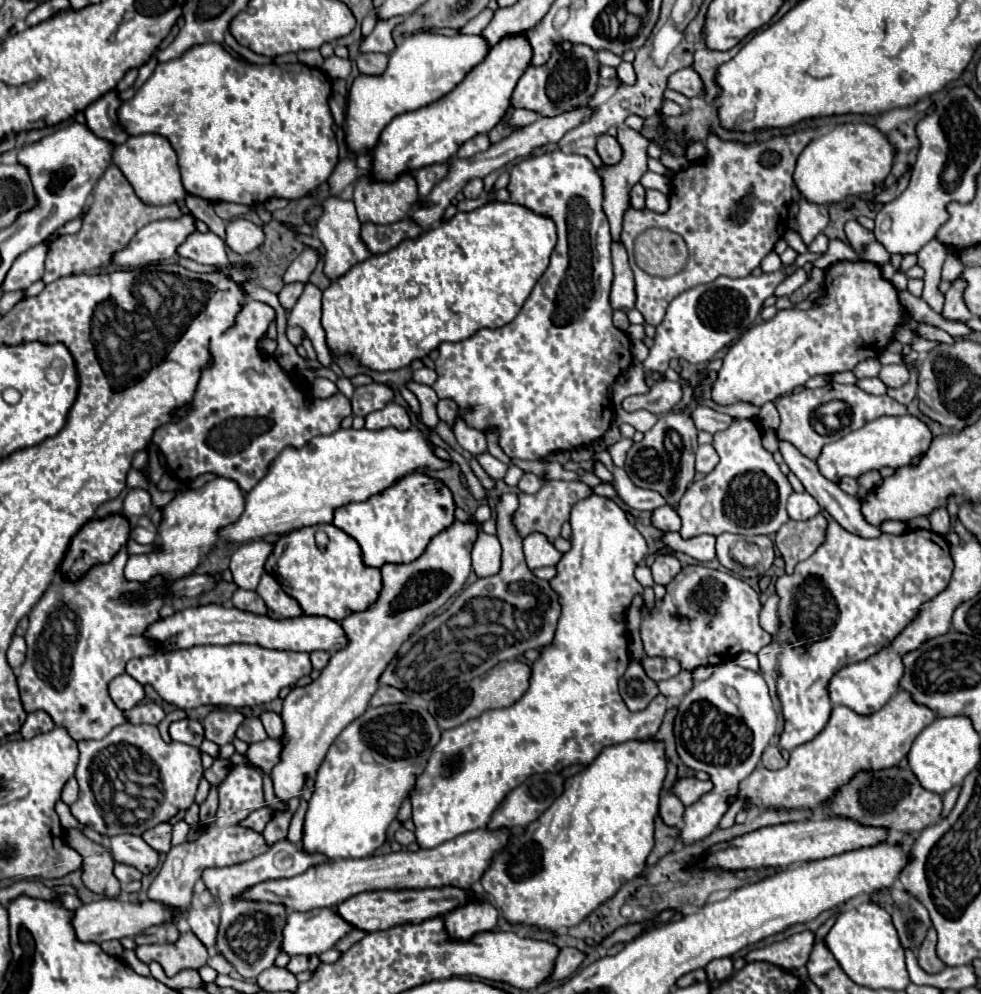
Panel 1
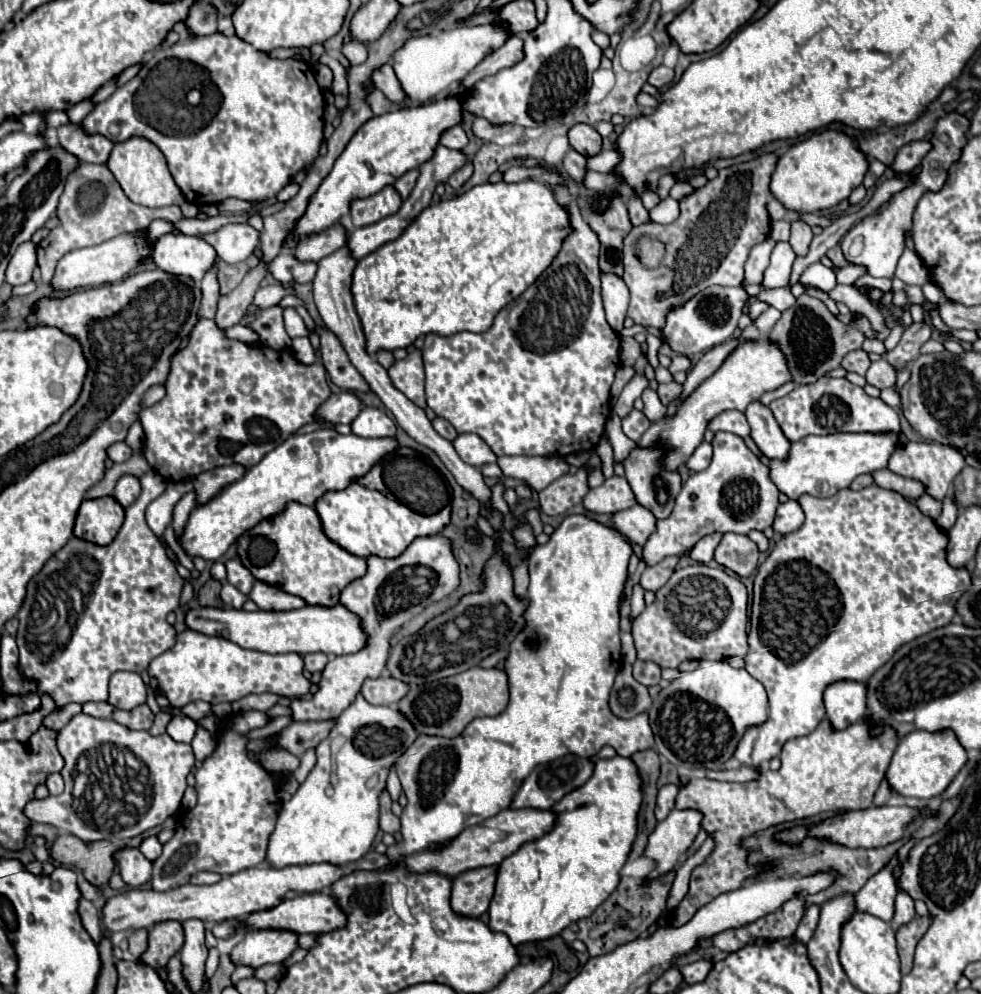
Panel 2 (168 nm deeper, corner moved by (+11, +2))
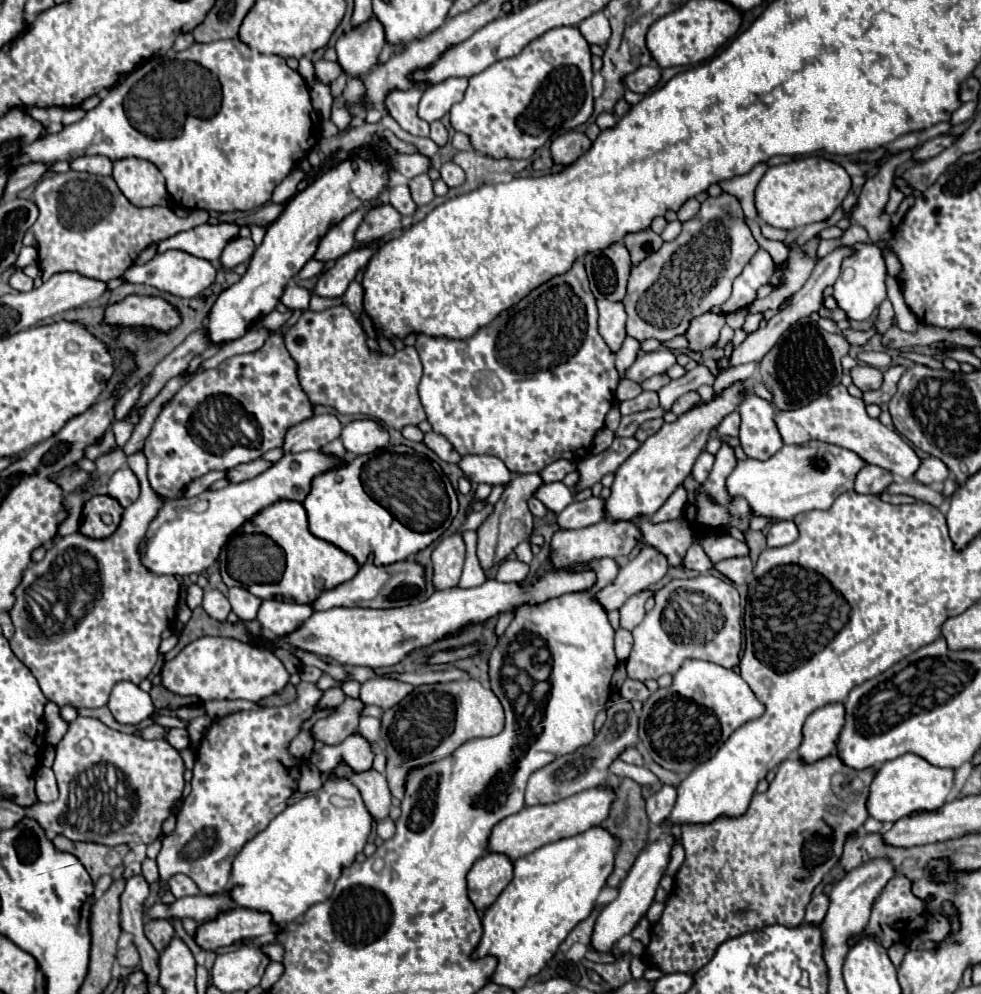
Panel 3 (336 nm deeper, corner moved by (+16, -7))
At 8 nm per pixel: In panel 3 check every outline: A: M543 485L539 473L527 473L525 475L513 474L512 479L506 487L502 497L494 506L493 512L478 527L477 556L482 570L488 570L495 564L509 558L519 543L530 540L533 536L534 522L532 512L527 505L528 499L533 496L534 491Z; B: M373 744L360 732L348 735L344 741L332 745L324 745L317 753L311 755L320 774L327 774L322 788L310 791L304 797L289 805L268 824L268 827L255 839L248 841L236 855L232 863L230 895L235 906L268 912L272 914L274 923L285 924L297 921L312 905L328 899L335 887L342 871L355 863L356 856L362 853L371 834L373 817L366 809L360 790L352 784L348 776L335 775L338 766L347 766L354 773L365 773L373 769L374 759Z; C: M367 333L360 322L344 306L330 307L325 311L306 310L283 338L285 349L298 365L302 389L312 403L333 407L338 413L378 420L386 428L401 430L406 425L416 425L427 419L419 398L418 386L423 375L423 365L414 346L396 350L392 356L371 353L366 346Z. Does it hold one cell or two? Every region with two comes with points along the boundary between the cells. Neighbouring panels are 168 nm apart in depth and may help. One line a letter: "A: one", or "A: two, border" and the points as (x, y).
A: one
B: one
C: one

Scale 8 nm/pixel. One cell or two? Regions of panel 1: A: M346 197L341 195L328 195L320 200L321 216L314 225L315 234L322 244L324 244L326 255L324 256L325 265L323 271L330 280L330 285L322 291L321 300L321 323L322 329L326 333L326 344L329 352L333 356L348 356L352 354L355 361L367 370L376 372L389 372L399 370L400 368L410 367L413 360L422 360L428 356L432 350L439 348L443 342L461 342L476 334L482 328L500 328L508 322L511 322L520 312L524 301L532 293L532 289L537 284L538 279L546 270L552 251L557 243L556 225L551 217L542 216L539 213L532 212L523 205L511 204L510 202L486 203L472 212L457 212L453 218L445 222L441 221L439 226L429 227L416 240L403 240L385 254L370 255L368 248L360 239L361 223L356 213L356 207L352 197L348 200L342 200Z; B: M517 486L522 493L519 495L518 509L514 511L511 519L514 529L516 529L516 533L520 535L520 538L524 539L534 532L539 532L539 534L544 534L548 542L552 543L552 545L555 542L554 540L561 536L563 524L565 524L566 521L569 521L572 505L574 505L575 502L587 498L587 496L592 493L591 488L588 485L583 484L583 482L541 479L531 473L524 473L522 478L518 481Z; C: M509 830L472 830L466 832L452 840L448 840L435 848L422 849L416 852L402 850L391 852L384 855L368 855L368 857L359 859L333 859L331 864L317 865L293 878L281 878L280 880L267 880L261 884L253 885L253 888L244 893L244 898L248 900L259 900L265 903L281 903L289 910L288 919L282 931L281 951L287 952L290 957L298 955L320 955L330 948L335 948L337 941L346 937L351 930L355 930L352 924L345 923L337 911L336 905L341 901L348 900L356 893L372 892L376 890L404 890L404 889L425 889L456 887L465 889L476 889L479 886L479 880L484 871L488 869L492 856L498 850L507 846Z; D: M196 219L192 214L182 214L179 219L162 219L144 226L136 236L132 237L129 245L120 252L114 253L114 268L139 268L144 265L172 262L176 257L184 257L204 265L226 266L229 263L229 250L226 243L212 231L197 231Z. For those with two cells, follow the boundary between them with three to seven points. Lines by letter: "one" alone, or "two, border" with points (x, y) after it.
A: two, border (371, 255), (354, 264), (342, 275), (330, 281)
B: two, border (543, 479), (536, 491), (533, 493), (522, 493)
C: two, border (333, 910), (330, 907), (324, 906), (314, 907), (306, 911), (292, 910), (290, 912)
D: two, border (196, 231), (175, 250), (177, 256)

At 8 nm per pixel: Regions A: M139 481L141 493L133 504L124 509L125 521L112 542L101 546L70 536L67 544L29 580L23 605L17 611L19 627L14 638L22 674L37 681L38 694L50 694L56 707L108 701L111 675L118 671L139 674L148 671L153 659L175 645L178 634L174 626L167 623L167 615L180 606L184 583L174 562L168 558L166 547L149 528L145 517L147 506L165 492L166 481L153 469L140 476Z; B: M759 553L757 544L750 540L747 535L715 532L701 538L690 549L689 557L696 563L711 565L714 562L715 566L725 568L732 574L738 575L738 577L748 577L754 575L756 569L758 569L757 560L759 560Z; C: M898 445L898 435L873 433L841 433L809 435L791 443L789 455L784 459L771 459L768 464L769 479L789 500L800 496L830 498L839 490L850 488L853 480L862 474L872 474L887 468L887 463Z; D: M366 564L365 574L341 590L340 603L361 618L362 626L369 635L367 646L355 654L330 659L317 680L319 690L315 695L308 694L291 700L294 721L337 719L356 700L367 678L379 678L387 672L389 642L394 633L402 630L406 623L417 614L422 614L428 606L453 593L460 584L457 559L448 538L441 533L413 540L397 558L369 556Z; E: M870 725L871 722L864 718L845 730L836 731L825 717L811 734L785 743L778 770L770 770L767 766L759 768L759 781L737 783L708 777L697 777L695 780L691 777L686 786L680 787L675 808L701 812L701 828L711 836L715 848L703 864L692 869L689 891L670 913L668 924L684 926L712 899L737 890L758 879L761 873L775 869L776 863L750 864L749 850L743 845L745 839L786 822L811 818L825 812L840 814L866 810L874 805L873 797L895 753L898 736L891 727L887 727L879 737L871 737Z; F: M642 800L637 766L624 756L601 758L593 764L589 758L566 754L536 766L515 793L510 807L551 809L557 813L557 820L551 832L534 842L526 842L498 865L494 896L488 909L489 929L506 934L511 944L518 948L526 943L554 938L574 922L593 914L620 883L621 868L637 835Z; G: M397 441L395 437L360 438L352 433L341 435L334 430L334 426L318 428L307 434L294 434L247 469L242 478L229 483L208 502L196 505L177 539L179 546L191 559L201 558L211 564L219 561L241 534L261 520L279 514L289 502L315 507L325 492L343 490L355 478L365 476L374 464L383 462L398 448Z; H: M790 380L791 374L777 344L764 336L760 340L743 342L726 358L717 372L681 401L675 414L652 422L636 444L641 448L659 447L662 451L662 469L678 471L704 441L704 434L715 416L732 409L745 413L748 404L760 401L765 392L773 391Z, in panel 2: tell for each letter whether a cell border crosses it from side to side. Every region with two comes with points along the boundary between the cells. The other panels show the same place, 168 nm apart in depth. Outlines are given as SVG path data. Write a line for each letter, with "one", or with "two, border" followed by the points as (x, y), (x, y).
A: one
B: two, border (724, 533), (713, 552), (714, 561)
C: one
D: one
E: one
F: two, border (595, 764), (592, 773), (581, 785), (569, 791), (549, 808)
G: one
H: one

